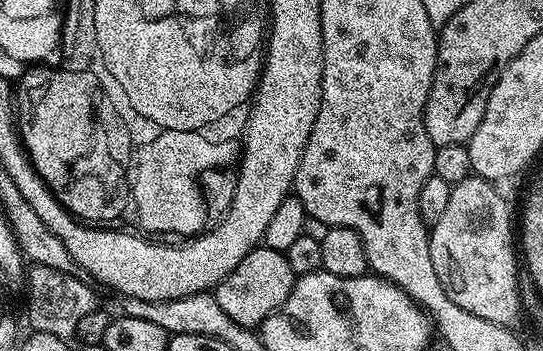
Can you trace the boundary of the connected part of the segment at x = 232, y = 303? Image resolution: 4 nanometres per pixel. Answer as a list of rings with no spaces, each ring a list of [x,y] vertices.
[[[258,246],[250,254],[246,254],[246,258],[242,258],[242,262],[238,262],[238,266],[234,266],[230,274],[226,274],[226,278],[222,278],[222,282],[214,289],[214,295],[218,306],[222,306],[227,316],[238,322],[238,326],[256,330],[267,316],[277,312],[286,302],[296,278],[283,252]]]

